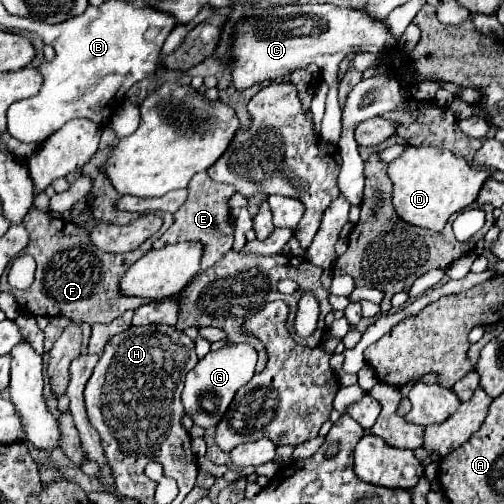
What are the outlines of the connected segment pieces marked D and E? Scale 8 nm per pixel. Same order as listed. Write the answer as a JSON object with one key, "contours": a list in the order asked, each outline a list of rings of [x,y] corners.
{"contours":[[[[408,147],[388,165],[388,175],[394,183],[392,203],[398,217],[432,231],[442,231],[452,213],[474,203],[482,185],[490,179],[486,169],[474,169],[466,159],[440,147]]],[[[202,171],[202,173],[192,177],[188,191],[190,191],[190,195],[188,195],[184,207],[180,207],[174,213],[174,217],[176,217],[174,225],[160,239],[154,241],[154,247],[166,245],[166,243],[178,243],[178,241],[200,241],[206,247],[204,259],[202,259],[202,271],[204,271],[206,267],[212,267],[212,263],[216,263],[224,253],[228,253],[232,249],[234,233],[232,233],[230,223],[228,223],[230,207],[226,205],[226,201],[234,193],[234,189],[230,185],[214,183],[210,179],[210,175],[206,171]]]]}

